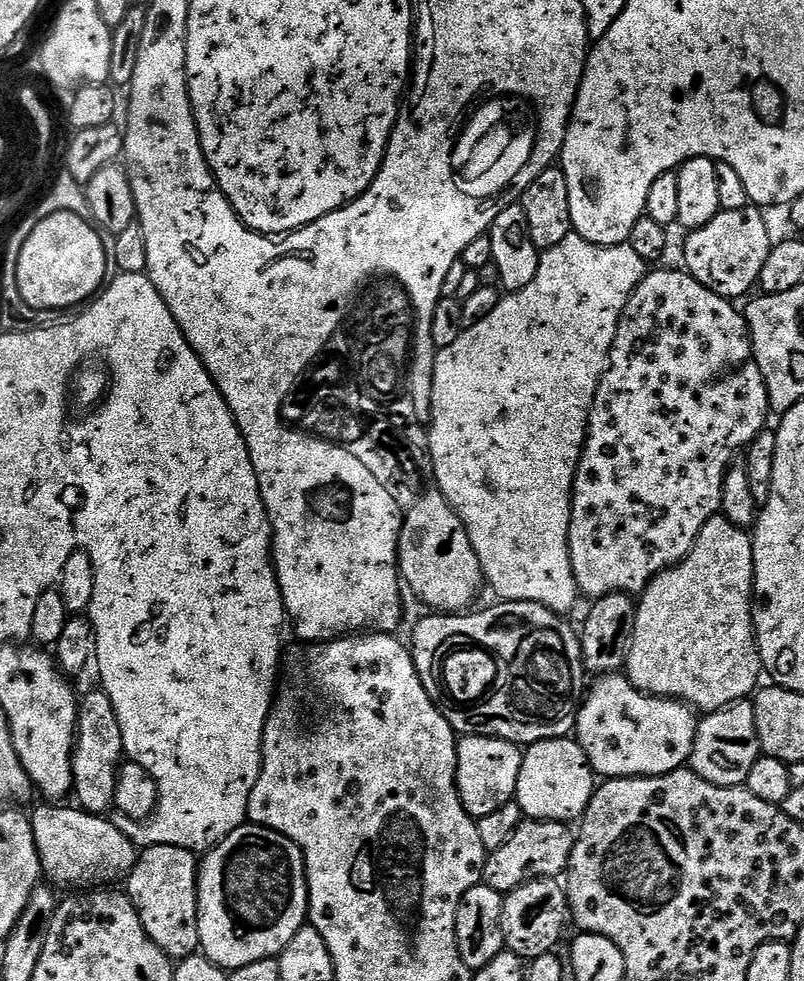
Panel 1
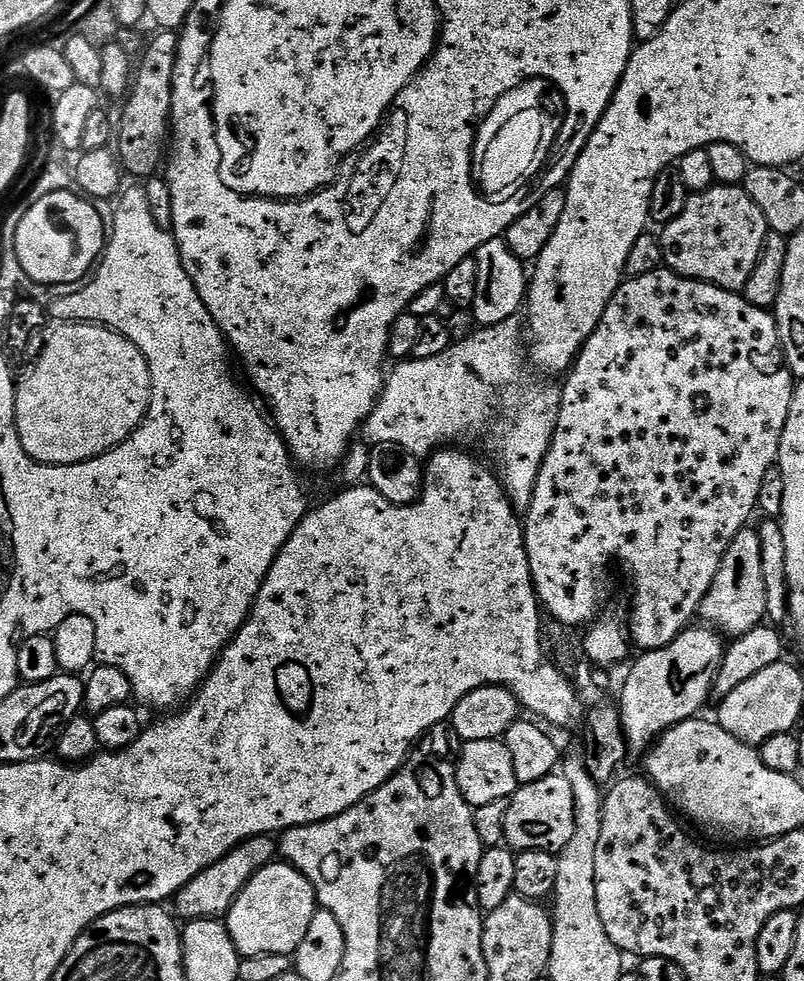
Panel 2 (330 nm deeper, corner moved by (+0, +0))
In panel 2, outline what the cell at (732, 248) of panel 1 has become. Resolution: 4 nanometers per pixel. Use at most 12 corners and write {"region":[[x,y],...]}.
{"region":[[743,187],[691,193],[665,265],[743,290],[769,231]]}

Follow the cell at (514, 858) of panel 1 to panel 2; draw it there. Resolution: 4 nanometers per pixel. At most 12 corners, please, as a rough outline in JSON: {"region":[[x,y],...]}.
{"region":[[563,774],[521,784],[504,839],[516,852],[560,853],[574,835]]}

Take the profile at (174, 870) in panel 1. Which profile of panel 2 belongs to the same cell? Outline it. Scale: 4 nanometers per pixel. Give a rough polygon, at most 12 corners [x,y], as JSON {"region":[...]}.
{"region":[[255,836],[186,882],[174,897],[184,922],[227,917],[278,844]]}

